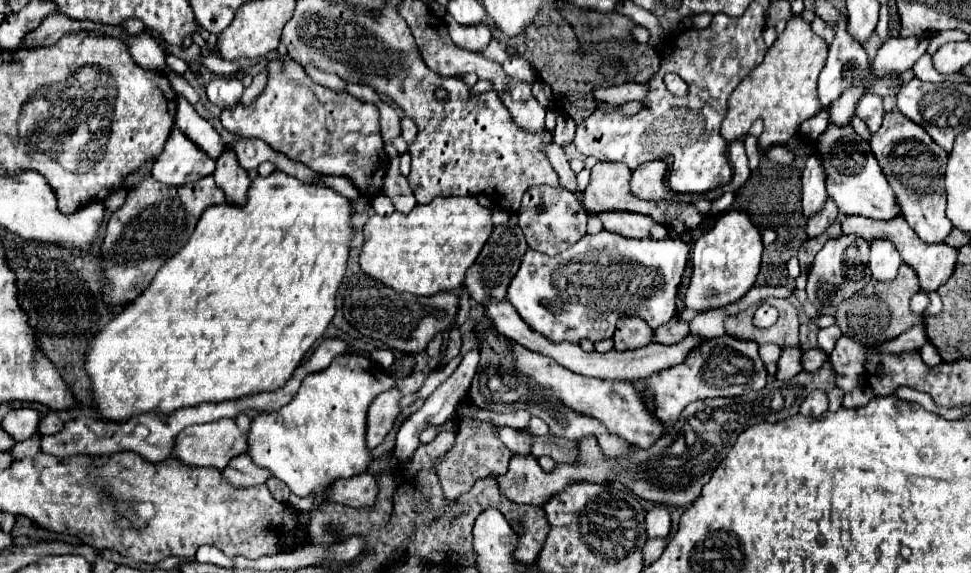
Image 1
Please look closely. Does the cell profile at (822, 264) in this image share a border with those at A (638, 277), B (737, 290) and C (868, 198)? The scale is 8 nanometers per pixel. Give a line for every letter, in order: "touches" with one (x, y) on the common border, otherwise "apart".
A: apart
B: apart
C: apart

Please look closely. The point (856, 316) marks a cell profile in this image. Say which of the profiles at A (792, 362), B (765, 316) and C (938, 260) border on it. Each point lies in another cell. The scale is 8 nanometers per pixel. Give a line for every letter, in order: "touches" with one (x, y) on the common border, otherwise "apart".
A: apart
B: apart
C: touches (913, 272)

